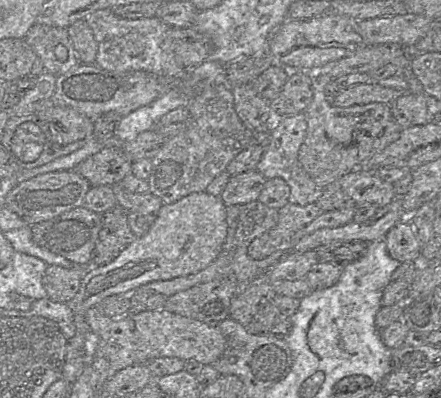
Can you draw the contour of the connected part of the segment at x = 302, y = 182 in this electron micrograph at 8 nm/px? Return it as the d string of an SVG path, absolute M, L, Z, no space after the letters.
M304 113L274 118L271 123L271 139L256 169L268 180L282 178L290 187L289 203L307 205L316 203L321 196L321 189L303 168L298 159L300 146L305 138L307 122Z

